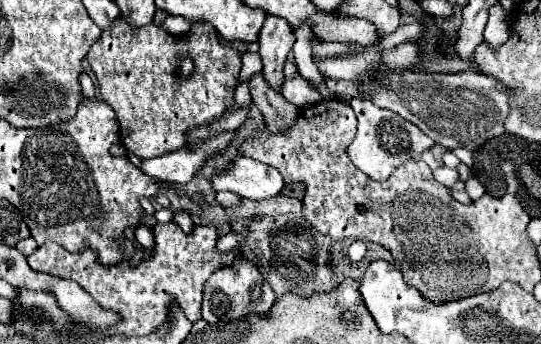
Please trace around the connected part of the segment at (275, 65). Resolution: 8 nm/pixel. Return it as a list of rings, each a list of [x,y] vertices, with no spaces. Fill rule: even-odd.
[[[267,16],[259,30],[257,42],[263,58],[263,76],[275,90],[281,90],[283,64],[295,44],[293,28],[279,16]]]

